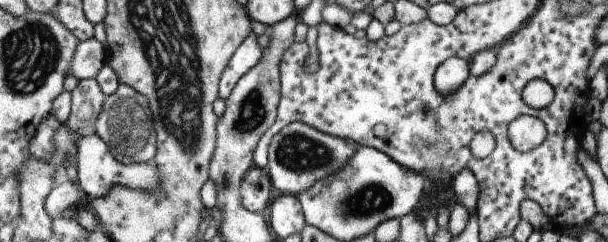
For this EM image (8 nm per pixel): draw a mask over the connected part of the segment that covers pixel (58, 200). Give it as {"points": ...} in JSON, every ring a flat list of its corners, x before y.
{"points":[[71,179,59,187,55,187,47,199,47,211,53,219,57,219,65,209,71,207,89,207,93,197,89,197,87,189,81,183,73,183]]}

